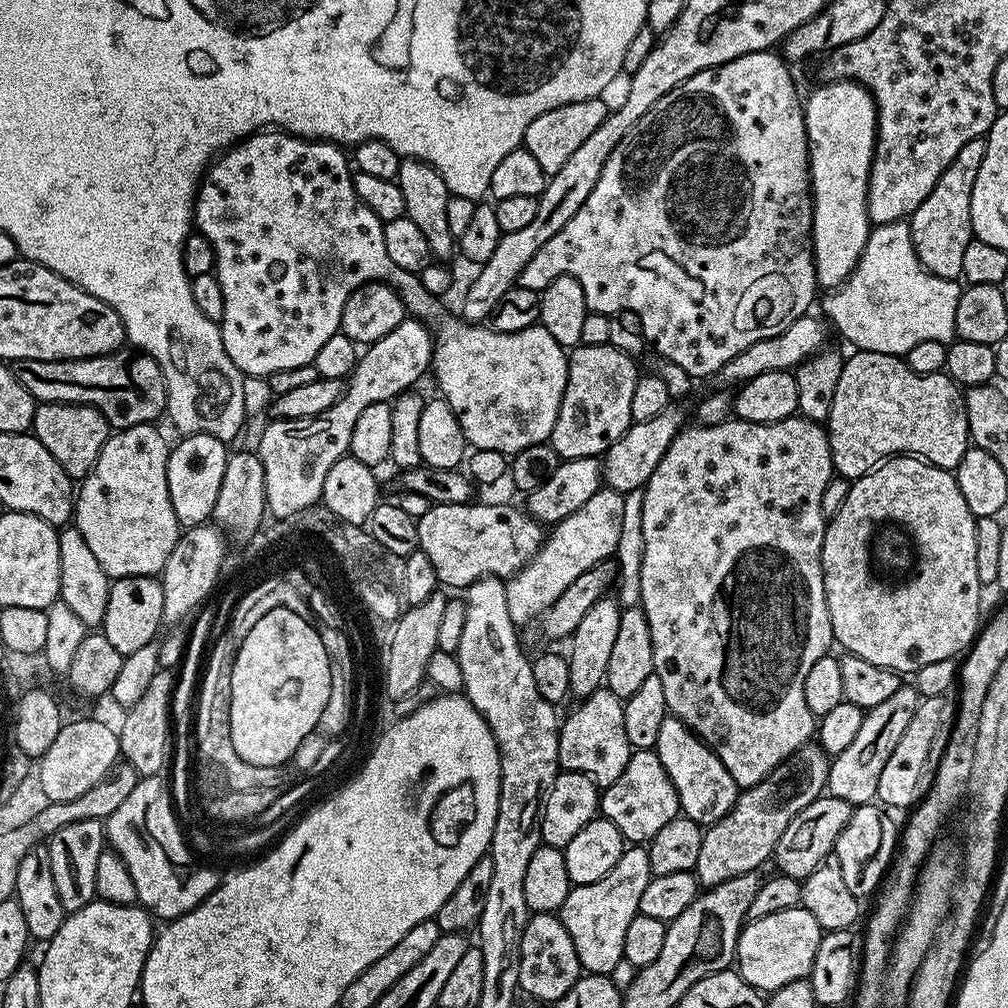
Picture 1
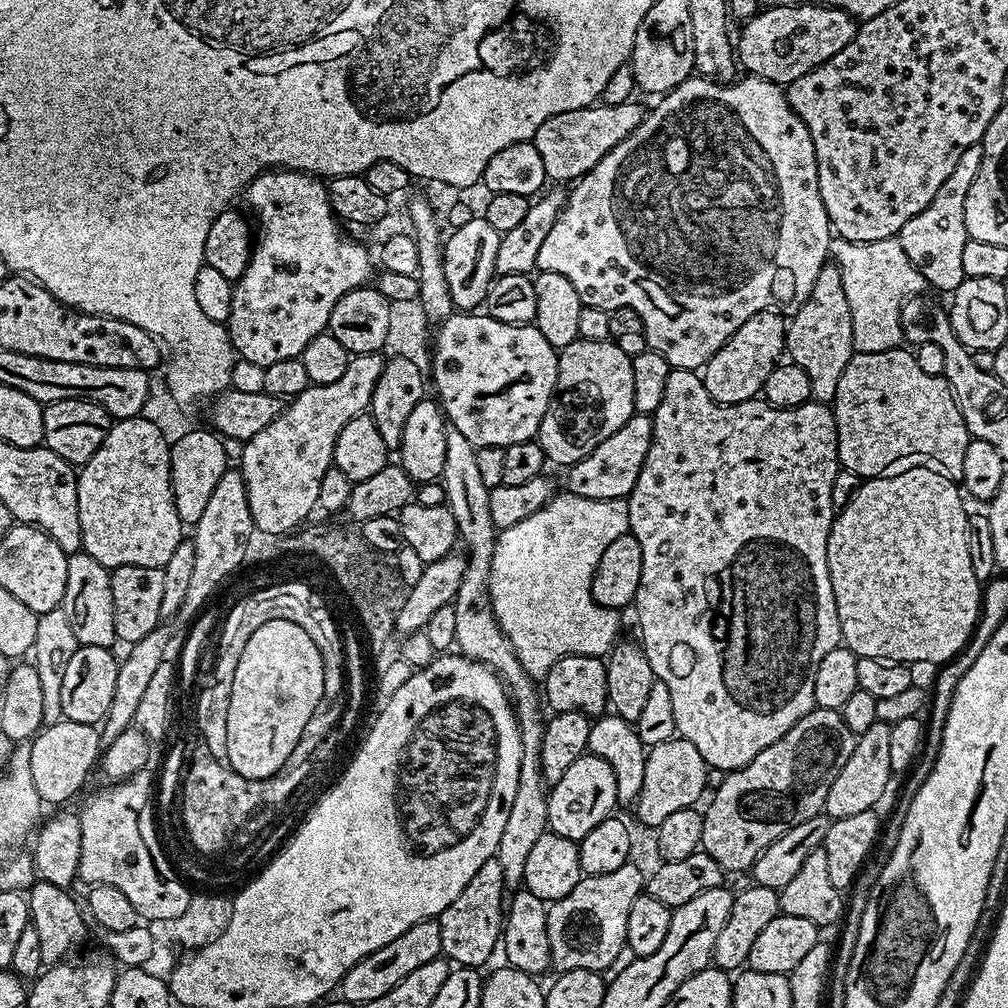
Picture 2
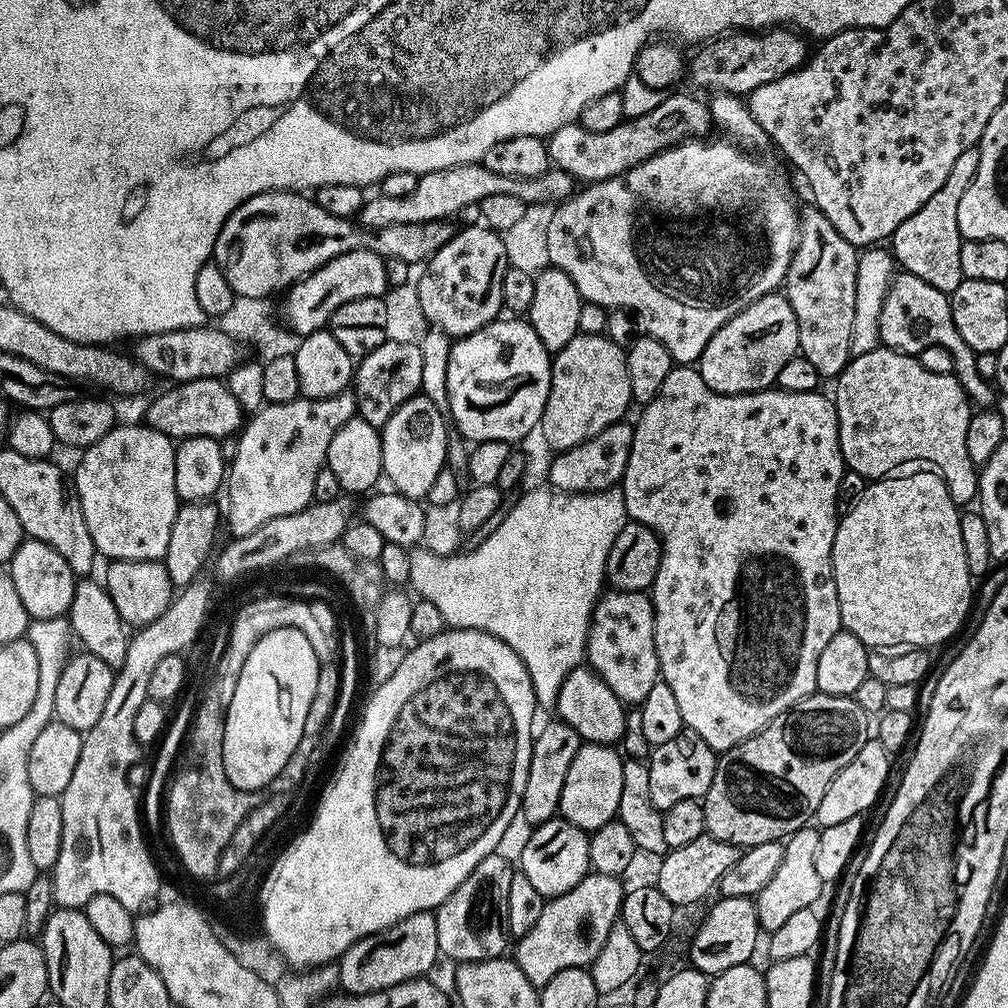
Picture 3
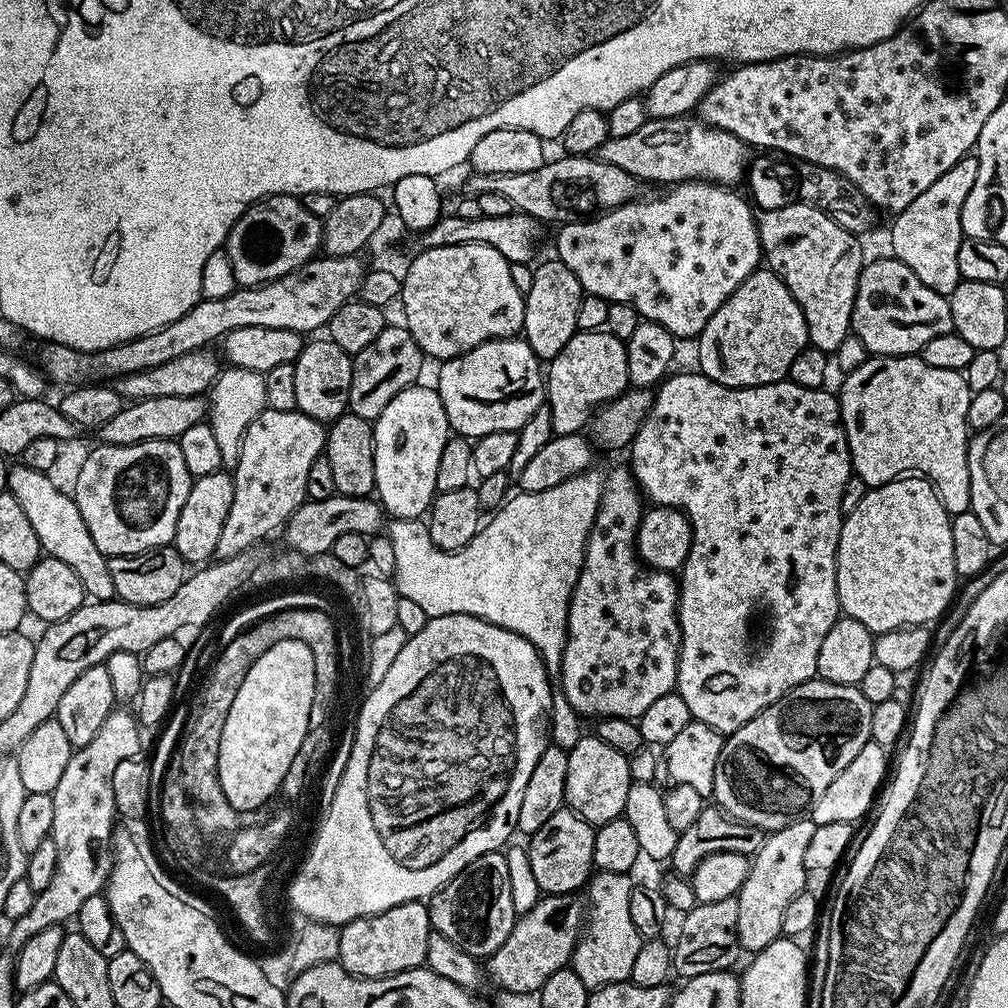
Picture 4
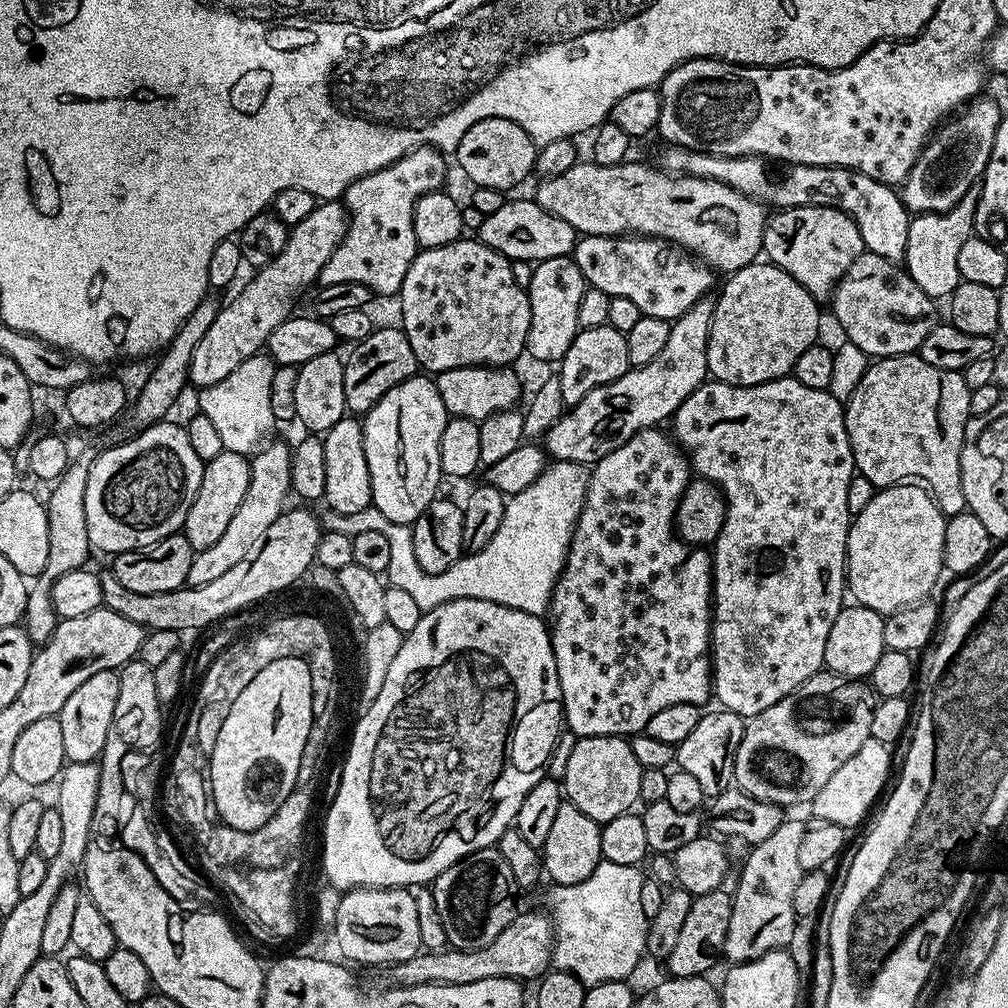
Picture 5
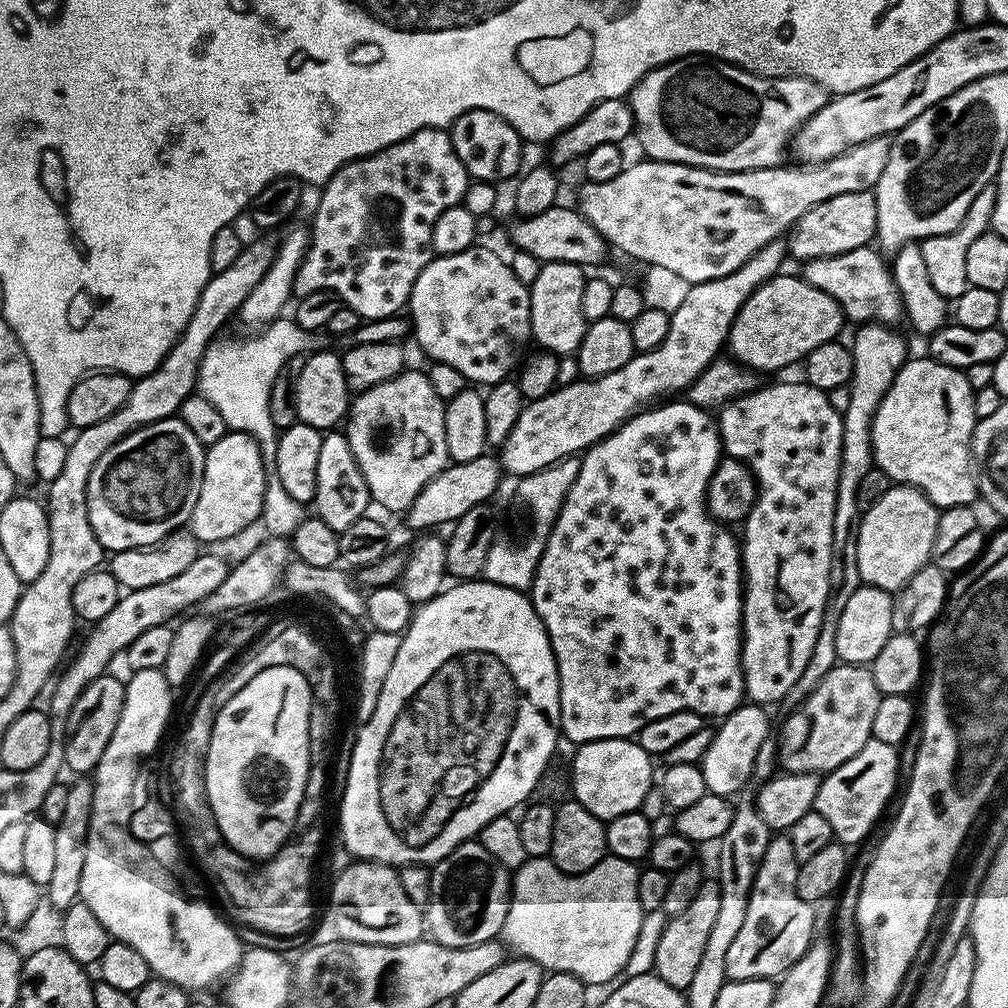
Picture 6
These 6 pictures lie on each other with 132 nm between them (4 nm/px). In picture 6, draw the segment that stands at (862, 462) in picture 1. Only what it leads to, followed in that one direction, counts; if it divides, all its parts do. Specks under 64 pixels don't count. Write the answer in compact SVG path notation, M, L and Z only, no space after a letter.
M909 358L904 361L904 365L898 370L894 382L882 398L874 418L872 419L872 458L877 469L880 469L888 475L892 482L900 486L917 488L927 496L931 504L936 505L937 509L953 508L954 506L972 506L978 500L978 476L974 471L974 461L972 459L972 435L976 429L978 419L974 410L974 389L970 386L967 375L959 368L942 366L937 360L923 358L924 360L915 360Z

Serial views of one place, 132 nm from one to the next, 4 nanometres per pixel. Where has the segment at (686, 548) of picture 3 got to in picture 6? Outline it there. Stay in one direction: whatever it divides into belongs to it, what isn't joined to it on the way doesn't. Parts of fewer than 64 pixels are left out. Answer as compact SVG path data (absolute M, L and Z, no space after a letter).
M807 382L800 384L768 384L758 386L745 396L737 396L729 400L718 412L720 443L723 451L731 459L740 460L756 480L757 493L750 514L742 522L744 536L740 540L740 563L744 565L744 618L742 621L742 643L740 646L740 665L744 671L744 690L751 703L761 706L776 704L783 696L791 693L792 687L802 678L802 670L806 670L806 662L810 662L810 654L814 650L814 642L818 642L818 634L822 626L822 618L826 610L826 598L830 590L830 558L834 546L834 510L838 494L838 478L840 477L840 459L842 458L842 430L844 417L834 406L830 406L827 392Z

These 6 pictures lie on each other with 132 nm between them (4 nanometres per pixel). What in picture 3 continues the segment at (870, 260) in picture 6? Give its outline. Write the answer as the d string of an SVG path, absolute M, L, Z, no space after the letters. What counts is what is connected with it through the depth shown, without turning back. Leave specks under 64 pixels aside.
M901 271L893 275L892 285L882 304L880 315L880 343L883 347L892 348L895 352L918 354L926 350L926 346L942 346L950 350L954 358L954 374L964 385L964 393L969 401L976 406L992 406L998 397L998 392L989 381L982 378L976 369L977 353L958 334L958 326L954 326L952 301L949 293L934 290L930 282L922 282L914 274Z

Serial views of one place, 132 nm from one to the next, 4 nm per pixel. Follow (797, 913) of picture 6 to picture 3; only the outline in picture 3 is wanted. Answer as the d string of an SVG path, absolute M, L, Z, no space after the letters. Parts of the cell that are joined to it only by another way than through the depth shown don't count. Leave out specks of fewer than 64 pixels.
M805 826L793 832L783 841L784 853L782 863L774 873L774 878L762 886L760 893L754 898L758 910L758 922L765 933L778 930L798 910L806 910L819 905L820 895L826 892L822 878L818 878L818 870L814 867L814 854L818 850L820 828Z

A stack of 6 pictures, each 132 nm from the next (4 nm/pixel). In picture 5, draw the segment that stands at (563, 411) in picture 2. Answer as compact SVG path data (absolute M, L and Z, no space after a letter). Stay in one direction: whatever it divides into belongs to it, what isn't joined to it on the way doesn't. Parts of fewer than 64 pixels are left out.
M613 296L608 323L593 328L581 328L576 333L574 342L570 342L570 350L566 350L564 357L558 361L558 375L565 405L582 402L582 398L586 398L590 390L606 386L628 372L630 365L626 354L625 334L635 326L640 315L638 305L630 302L630 298Z

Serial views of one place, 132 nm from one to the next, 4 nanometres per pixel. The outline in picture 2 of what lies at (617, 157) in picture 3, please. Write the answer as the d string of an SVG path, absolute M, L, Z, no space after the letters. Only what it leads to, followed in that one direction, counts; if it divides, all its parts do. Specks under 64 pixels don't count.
M603 102L578 110L566 110L566 114L554 114L538 126L534 143L538 155L542 158L542 166L546 166L548 180L552 182L575 182L584 176L614 146L618 146L636 129L645 118L645 109L640 109L636 102L610 106Z

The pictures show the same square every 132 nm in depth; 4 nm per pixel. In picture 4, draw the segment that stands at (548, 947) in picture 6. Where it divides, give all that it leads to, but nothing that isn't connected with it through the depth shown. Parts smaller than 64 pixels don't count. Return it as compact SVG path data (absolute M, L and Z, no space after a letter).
M596 872L586 885L587 903L590 905L586 916L586 942L572 953L570 967L590 990L604 984L623 984L634 970L634 958L638 958L642 937L630 918L630 894L634 887L632 878L627 872Z

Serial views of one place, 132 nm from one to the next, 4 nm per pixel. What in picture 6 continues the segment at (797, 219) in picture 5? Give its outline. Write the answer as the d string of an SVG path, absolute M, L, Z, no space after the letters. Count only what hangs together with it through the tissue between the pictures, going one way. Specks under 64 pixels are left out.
M872 192L838 194L838 198L830 198L811 208L795 224L786 240L787 251L791 259L793 256L797 262L803 262L869 247L876 240L877 218L876 198Z

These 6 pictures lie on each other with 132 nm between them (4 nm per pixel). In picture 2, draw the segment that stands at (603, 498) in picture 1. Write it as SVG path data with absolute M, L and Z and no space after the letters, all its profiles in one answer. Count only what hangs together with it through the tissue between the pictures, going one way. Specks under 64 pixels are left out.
M567 490L561 492L561 496L560 493L553 495L542 510L530 514L530 518L522 518L522 522L497 535L488 579L488 597L492 600L496 621L512 643L522 670L533 678L544 677L558 658L607 657L617 643L616 634L620 630L621 613L597 604L592 596L592 579L602 554L606 554L606 546L628 532L628 501L582 498Z

